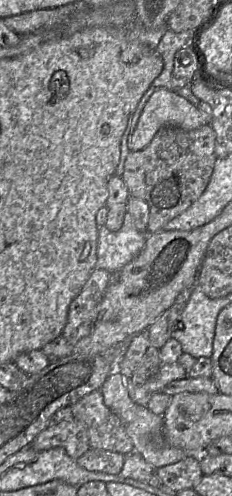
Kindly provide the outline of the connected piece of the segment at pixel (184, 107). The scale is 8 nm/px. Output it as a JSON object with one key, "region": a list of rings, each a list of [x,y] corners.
{"region":[[[157,89],[145,104],[137,125],[129,137],[128,147],[131,151],[144,149],[155,134],[165,126],[189,131],[205,124],[208,124],[207,120],[189,100],[175,91]]]}

